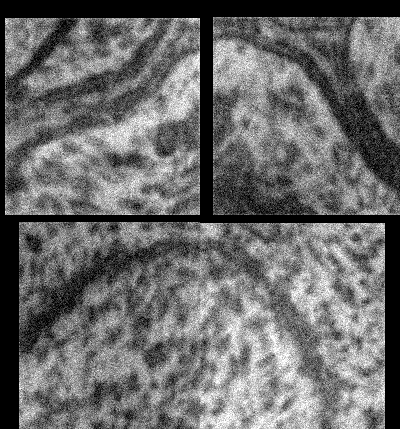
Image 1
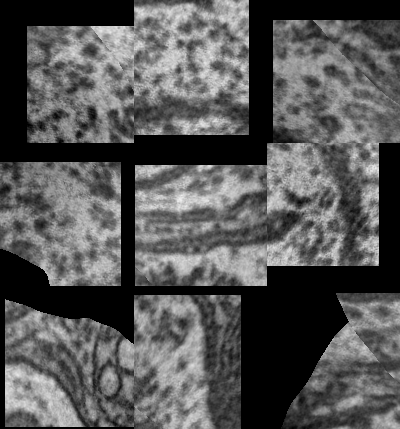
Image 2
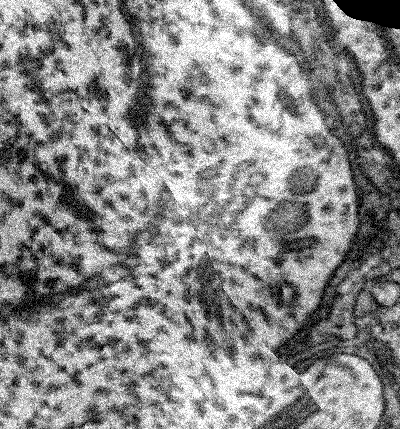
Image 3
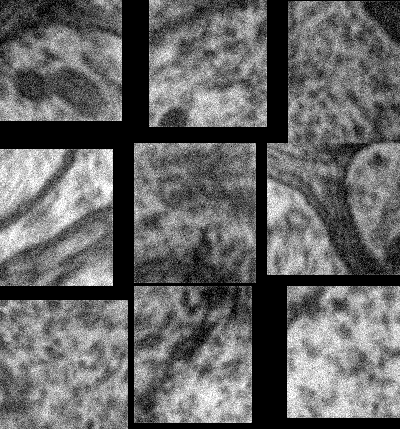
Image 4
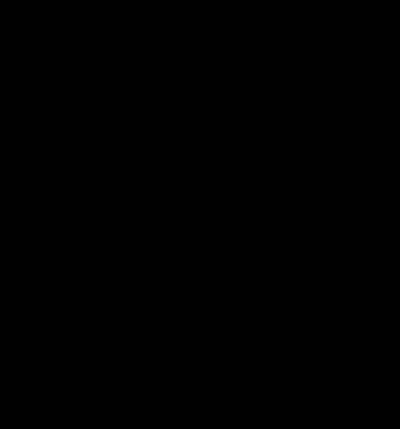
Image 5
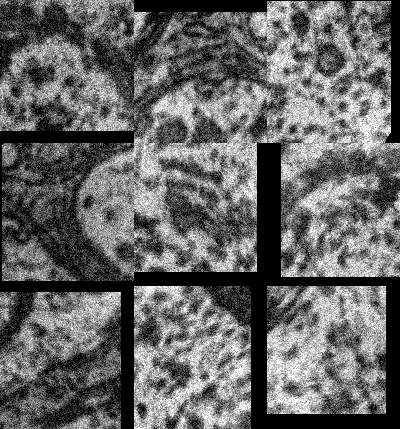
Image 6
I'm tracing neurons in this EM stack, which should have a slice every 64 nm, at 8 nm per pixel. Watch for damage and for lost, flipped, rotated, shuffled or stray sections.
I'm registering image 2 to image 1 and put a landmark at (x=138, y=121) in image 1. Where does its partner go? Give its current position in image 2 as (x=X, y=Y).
(x=210, y=257)

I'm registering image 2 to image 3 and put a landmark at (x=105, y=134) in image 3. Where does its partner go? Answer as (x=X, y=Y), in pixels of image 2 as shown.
(x=103, y=210)

